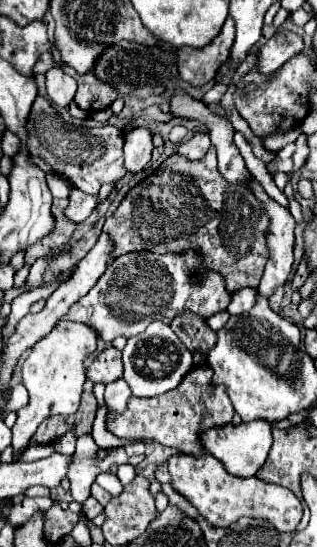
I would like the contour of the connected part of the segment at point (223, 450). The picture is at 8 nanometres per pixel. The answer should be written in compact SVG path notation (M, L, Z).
M249 421L249 423L239 423L239 425L231 423L223 427L213 427L213 429L199 433L199 441L201 441L201 447L209 455L219 459L225 471L235 477L253 477L257 469L261 469L261 465L265 463L269 449L273 445L271 425L267 421Z

